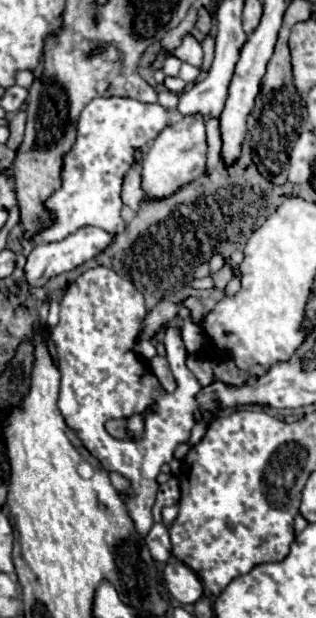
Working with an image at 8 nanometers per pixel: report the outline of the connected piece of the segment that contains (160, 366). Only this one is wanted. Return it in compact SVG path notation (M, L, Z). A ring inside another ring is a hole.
M162 355L152 357L150 363L148 363L148 367L152 367L152 375L156 375L156 379L160 379L160 385L164 387L164 391L174 391L176 381L172 377L172 371L168 367L166 357L162 357Z

